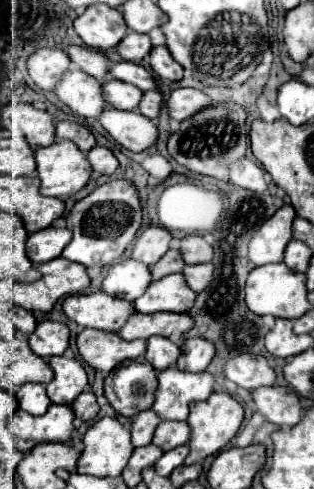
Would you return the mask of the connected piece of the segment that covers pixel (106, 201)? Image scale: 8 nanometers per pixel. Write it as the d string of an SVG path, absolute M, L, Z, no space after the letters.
M117 179L97 187L91 195L77 201L67 215L67 229L73 233L71 243L65 247L63 257L85 267L105 267L117 261L129 243L135 239L143 223L143 209L139 193L131 181Z

